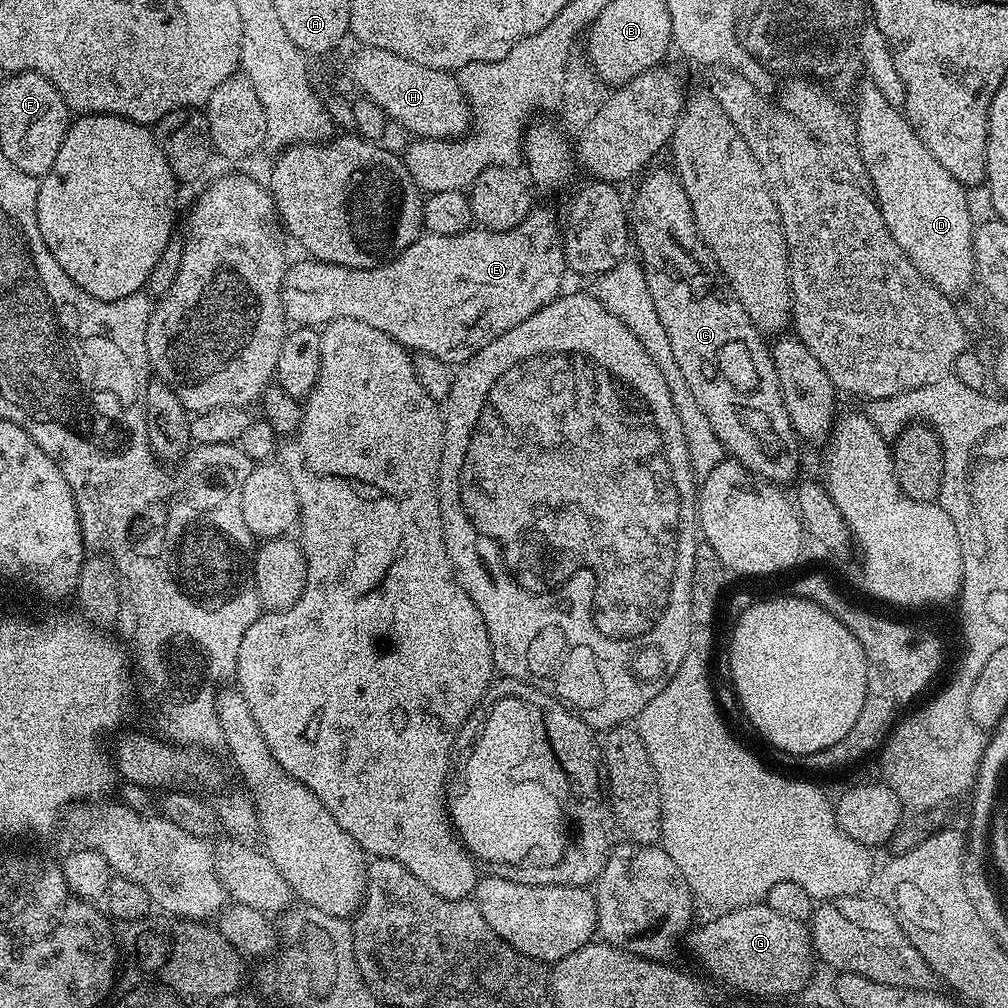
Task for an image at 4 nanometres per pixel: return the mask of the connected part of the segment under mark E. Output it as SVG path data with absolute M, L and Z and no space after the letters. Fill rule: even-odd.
M529 212L528 217L518 226L514 226L505 232L490 232L487 230L469 230L457 236L433 236L431 234L421 235L408 248L391 257L390 262L378 265L377 268L347 268L341 264L328 264L324 260L304 258L301 264L296 264L284 273L284 281L279 286L280 306L284 309L285 317L296 326L323 326L332 320L340 318L354 318L358 322L366 322L366 326L374 326L374 330L382 330L390 338L403 344L405 349L425 352L434 357L435 360L446 362L449 366L459 366L469 360L478 350L485 348L490 342L494 342L502 334L514 330L526 318L538 314L551 300L561 295L560 283L564 280L566 265L564 262L564 237L562 231L553 227L548 216L544 212Z

